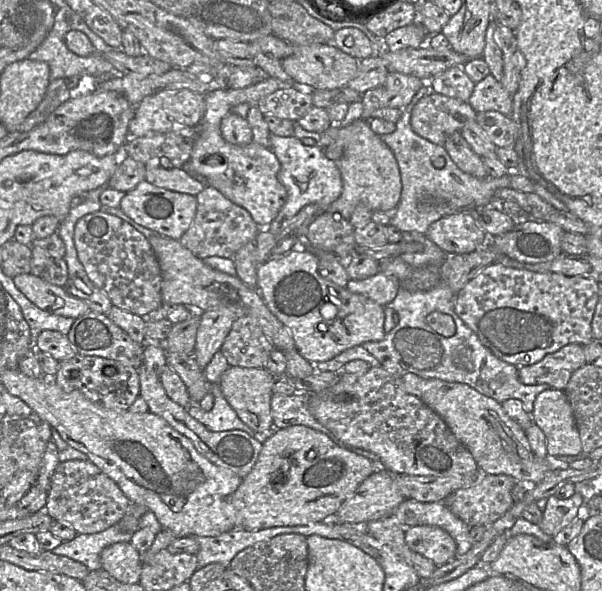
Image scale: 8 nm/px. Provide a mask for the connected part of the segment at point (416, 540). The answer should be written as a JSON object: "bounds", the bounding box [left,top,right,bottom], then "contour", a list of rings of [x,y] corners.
{"bounds":[405,526,456,567],"contour":[[[437,526],[406,528],[405,541],[411,550],[431,560],[436,567],[445,565],[456,557],[455,540]]]}

